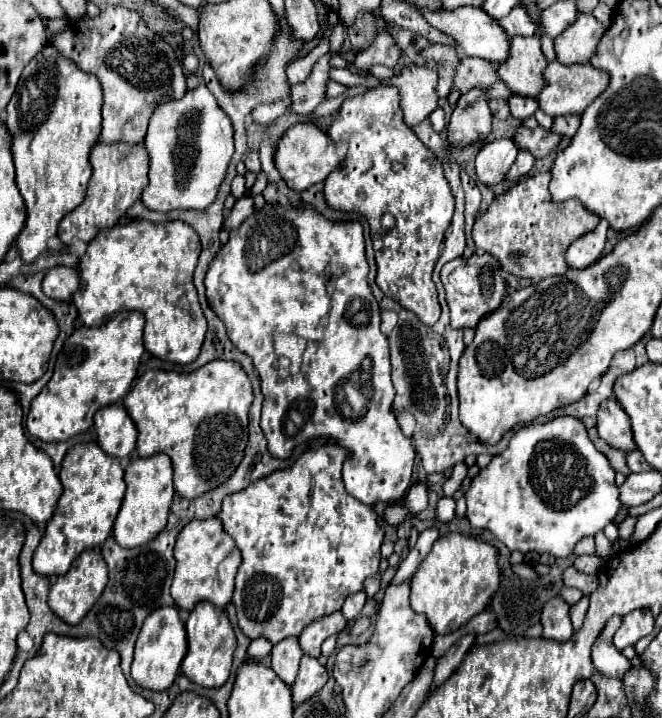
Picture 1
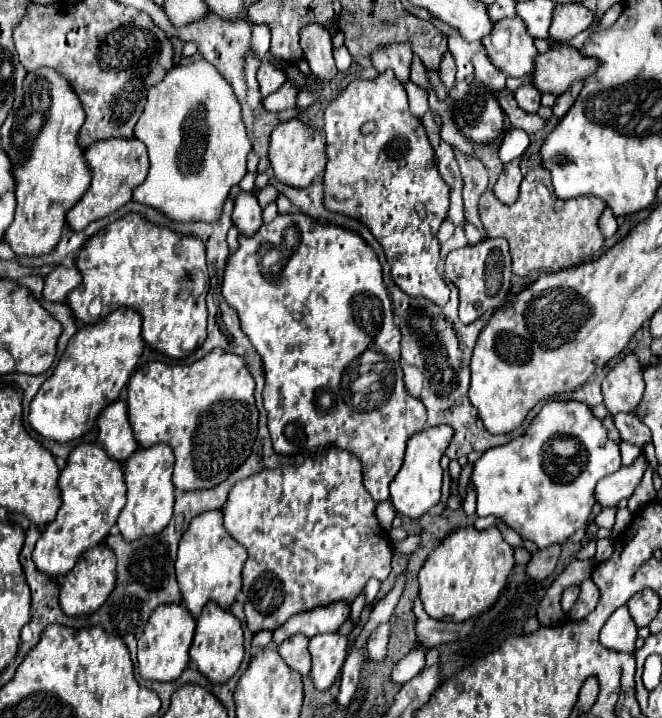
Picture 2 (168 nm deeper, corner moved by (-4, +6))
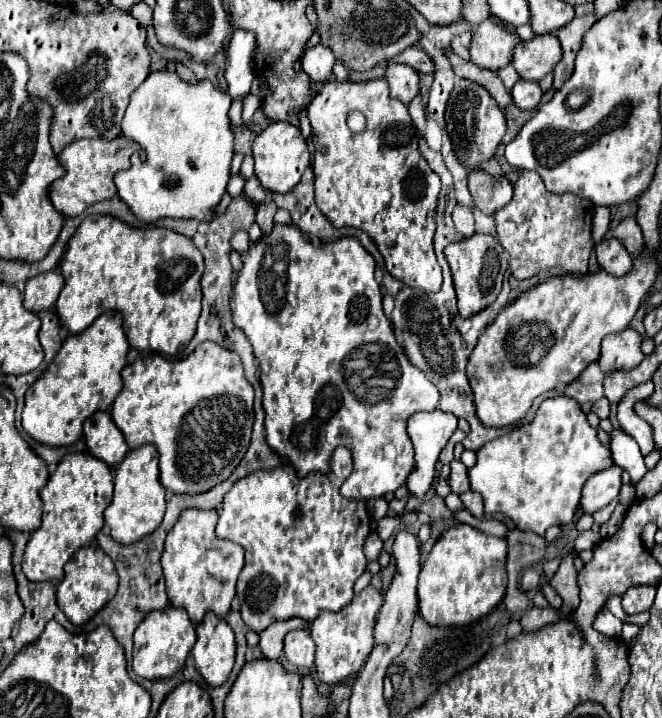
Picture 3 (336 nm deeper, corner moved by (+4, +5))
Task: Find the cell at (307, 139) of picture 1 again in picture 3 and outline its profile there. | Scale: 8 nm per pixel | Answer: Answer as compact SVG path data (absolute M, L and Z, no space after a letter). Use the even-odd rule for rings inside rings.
M277 121L255 137L253 159L255 159L255 175L259 179L259 185L271 193L285 193L291 191L301 181L303 171L311 163L311 153L307 149L307 141L303 139L301 131L295 125Z

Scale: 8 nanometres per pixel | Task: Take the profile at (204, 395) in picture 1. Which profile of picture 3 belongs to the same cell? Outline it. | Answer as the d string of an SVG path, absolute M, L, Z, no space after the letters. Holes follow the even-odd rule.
M203 341L185 359L171 361L161 355L137 359L121 371L121 377L125 385L113 403L111 417L119 425L131 449L145 443L157 447L161 455L159 479L167 491L205 493L211 487L223 483L241 463L251 441L253 387L245 379L241 359L233 351L217 345L215 341Z

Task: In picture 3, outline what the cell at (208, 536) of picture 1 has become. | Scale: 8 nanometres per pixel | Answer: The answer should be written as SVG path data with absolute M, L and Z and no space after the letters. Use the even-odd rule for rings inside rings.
M187 509L179 515L177 523L167 535L165 551L161 557L167 595L173 607L183 607L189 619L197 625L205 613L211 611L217 617L225 617L235 597L235 583L243 569L243 547L215 535L219 513L203 509Z

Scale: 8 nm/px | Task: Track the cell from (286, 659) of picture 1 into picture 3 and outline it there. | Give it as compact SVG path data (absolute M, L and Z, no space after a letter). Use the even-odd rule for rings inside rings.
M295 629L289 631L285 637L285 657L303 669L311 669L313 667L313 659L315 659L315 643L311 639L309 629Z

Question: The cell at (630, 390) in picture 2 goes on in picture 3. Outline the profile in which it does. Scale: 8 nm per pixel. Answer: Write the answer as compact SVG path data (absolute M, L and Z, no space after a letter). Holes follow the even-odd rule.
M629 325L625 331L609 335L603 339L603 347L601 347L601 369L603 373L611 373L615 369L633 369L643 361L643 353L641 353L641 335L639 331L635 331L633 325Z

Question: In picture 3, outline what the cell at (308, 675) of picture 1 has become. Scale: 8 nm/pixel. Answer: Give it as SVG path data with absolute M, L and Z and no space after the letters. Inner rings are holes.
M367 585L357 597L353 597L349 605L345 605L345 609L337 613L321 613L321 617L313 621L311 633L313 633L313 641L317 643L315 667L317 667L317 675L321 681L331 683L331 685L343 683L351 675L361 671L361 667L365 665L373 649L373 641L375 641L373 629L375 629L383 601L385 601L383 593L375 589L373 585Z

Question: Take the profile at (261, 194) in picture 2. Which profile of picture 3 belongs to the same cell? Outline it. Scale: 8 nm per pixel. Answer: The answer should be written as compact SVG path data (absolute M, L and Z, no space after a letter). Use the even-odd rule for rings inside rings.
M267 201L267 203L257 207L257 225L261 227L263 235L269 235L271 229L273 229L275 211L277 211L277 205L273 205L273 201Z

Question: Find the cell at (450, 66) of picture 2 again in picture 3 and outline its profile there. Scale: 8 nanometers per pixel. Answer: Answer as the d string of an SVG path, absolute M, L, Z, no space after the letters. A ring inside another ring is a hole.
M415 45L409 47L409 49L403 49L401 53L397 53L397 57L389 59L389 63L411 65L417 73L433 73L433 61Z

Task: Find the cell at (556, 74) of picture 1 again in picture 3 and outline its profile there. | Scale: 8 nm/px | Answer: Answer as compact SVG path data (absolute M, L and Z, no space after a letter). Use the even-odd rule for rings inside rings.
M535 35L529 41L521 41L513 49L513 67L521 79L541 81L545 73L553 71L561 59L561 43L557 35Z

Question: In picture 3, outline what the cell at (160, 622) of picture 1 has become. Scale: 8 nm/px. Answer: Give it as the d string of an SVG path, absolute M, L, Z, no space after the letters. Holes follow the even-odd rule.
M165 607L161 611L149 613L135 631L133 649L133 671L143 679L167 679L173 677L183 665L195 645L195 625L181 607Z

